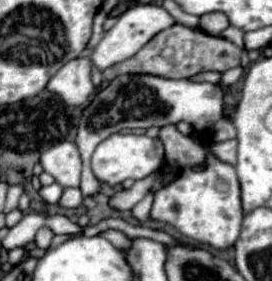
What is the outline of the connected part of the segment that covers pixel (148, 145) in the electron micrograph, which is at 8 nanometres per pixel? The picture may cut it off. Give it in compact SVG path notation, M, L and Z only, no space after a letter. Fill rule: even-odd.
M116 133L104 139L94 155L92 155L92 171L94 175L108 185L122 185L126 179L144 179L164 167L164 145L160 139L150 139L148 135L132 135L132 133Z

